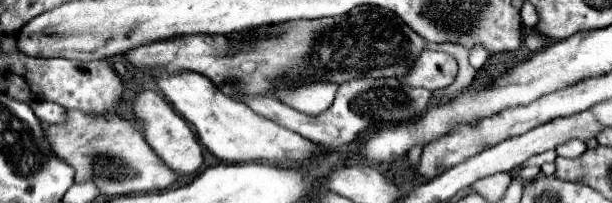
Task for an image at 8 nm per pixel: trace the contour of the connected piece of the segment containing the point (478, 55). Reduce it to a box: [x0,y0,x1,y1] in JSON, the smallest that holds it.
[469,47,489,69]

